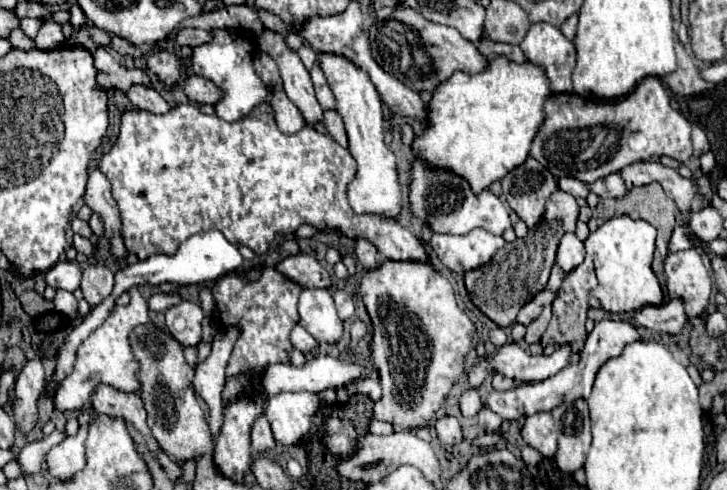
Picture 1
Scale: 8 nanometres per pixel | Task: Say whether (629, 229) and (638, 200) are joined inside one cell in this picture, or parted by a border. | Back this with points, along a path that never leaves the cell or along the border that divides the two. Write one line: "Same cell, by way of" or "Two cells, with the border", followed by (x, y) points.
Two cells, with the border (604, 222), (618, 216), (630, 216), (633, 219), (649, 222), (657, 230), (654, 255)

